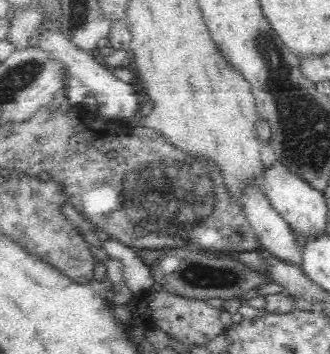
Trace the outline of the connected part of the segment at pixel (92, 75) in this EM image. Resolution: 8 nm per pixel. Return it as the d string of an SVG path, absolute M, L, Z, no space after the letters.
M50 29L38 38L39 50L44 50L56 58L58 62L66 67L66 87L67 90L63 98L75 105L77 103L87 103L89 101L97 104L98 115L109 119L121 118L125 122L132 118L140 117L140 107L143 93L134 86L132 82L123 82L113 75L112 69L101 66L94 57L85 50L80 50L76 45L68 41L60 31Z

